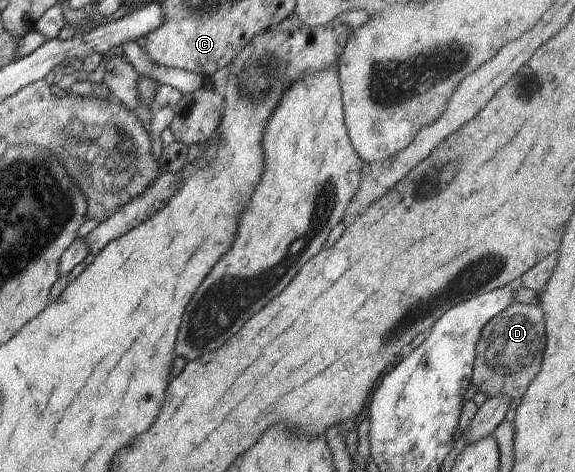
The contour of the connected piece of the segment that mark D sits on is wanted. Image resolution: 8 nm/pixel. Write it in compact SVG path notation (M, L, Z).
M514 301L498 313L481 330L476 345L471 383L487 395L487 399L503 394L509 399L522 398L539 373L545 351L543 310L539 303L524 304Z

